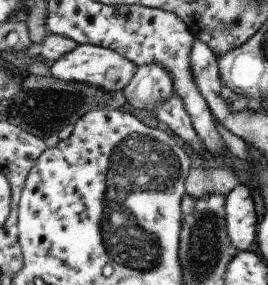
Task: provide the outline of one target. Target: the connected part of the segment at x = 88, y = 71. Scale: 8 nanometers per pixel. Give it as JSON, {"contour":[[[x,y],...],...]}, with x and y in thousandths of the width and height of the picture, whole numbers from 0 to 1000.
{"contour":[[[295,154],[272,182],[243,189],[235,204],[220,204],[187,232],[198,270],[261,288],[340,295],[340,302],[362,302],[407,323],[459,323],[504,281],[515,239],[489,211],[429,175],[332,154]]]}

